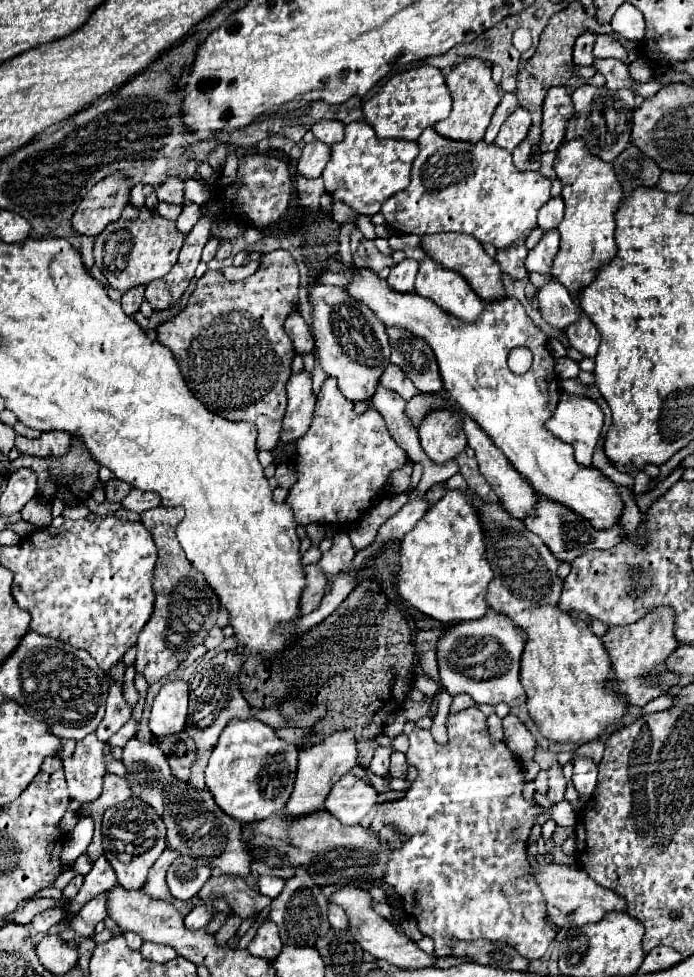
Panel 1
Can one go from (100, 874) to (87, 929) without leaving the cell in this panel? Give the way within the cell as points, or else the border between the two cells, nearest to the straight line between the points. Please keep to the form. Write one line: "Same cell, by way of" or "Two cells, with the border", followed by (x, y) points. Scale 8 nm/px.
Two cells, with the border (68, 924), (71, 923), (72, 918), (75, 918), (78, 912), (90, 900), (93, 900), (100, 894), (107, 893)

